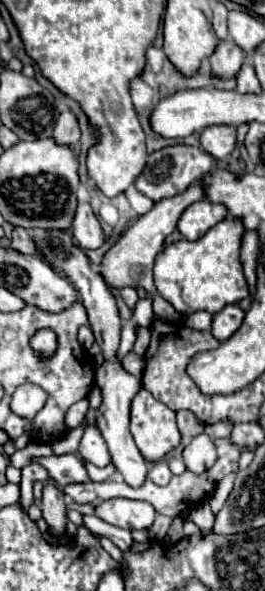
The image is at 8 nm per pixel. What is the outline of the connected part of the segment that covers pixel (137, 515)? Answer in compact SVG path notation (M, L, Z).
M113 498L95 508L95 514L119 528L125 530L149 530L155 522L155 508L149 502L129 500L129 498Z

